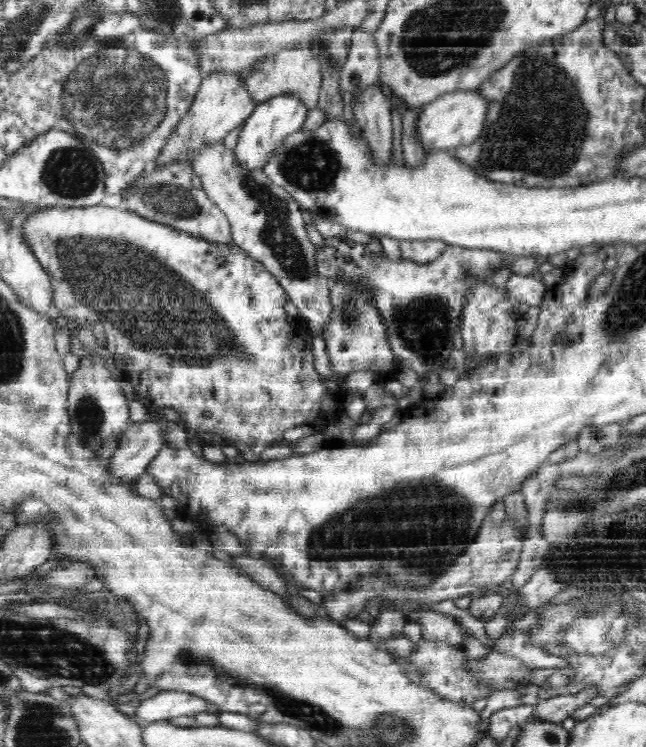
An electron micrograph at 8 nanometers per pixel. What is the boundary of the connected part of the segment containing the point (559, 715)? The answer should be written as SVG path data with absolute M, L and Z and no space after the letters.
M588 688L578 694L562 694L554 698L539 700L535 716L544 722L561 725L562 721L570 717L576 708L588 704L594 696L598 695L597 689Z

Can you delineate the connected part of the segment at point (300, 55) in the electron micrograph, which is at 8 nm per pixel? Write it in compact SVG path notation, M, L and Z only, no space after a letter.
M299 45L298 48L281 50L278 55L272 55L270 58L258 73L253 73L247 79L245 88L253 102L259 104L274 97L294 96L306 109L315 109L322 86L321 63L316 51L306 45Z

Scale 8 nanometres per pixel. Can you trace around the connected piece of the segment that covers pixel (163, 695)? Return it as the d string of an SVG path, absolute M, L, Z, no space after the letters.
M160 691L140 701L135 716L146 722L171 720L175 716L194 716L207 712L209 701L182 691Z

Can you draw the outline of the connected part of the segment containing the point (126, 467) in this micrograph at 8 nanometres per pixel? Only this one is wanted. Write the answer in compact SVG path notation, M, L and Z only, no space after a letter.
M156 417L151 421L133 423L126 427L120 436L120 446L112 454L110 464L111 471L119 478L130 480L138 479L141 474L146 472L146 467L152 459L164 448L164 417Z

